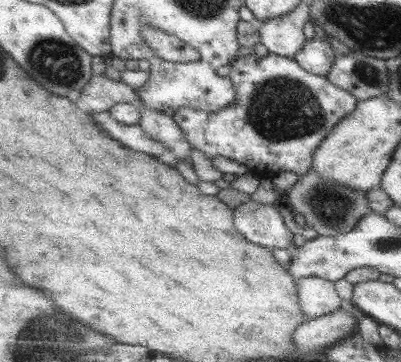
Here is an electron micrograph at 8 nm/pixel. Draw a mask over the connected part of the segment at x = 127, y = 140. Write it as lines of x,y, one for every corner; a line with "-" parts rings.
89,111
89,116
116,141
124,147
136,152
143,152
152,156
170,152
168,145
152,139
140,124
126,125
120,123
110,112

